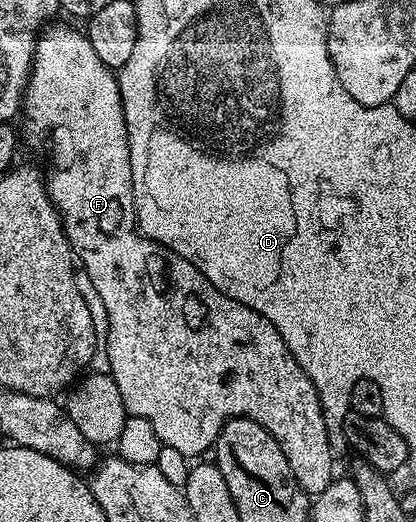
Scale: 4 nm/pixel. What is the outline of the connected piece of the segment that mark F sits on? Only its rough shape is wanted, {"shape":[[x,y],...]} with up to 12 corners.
{"shape":[[35,41],[22,120],[124,410],[194,458],[333,438],[279,331],[140,233],[116,73]]}

